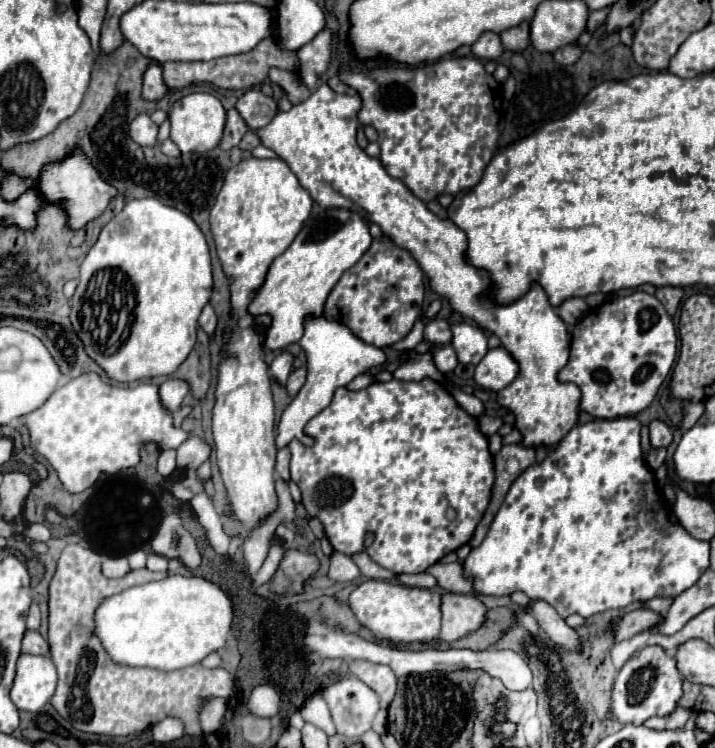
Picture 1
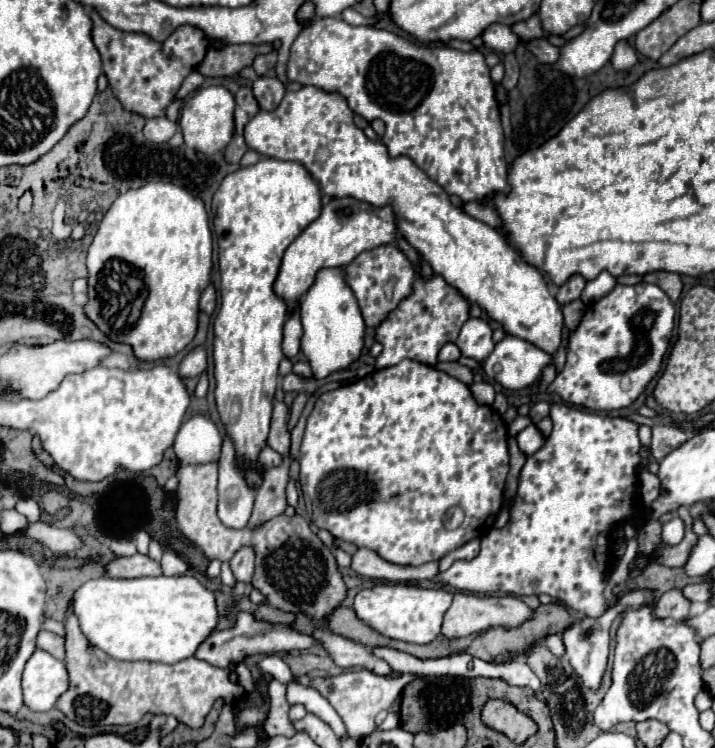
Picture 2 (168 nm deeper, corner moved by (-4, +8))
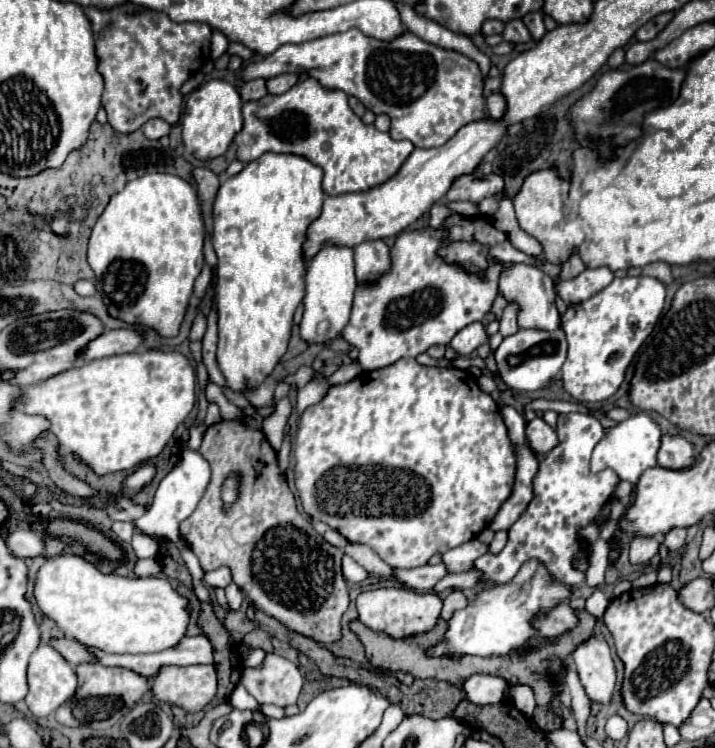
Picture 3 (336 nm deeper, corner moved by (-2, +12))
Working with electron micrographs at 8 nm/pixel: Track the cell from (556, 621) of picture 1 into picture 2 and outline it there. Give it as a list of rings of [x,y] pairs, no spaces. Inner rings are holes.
[[[642,590],[628,592],[628,594],[620,596],[620,600],[610,610],[606,610],[600,618],[584,618],[582,622],[576,620],[576,624],[572,624],[572,628],[568,628],[568,632],[562,632],[562,640],[564,640],[564,646],[566,646],[566,656],[570,658],[570,664],[578,672],[578,676],[582,678],[584,686],[588,686],[588,688],[598,688],[600,686],[602,674],[606,670],[606,658],[609,656],[610,624],[614,622],[614,618],[620,612],[624,612],[624,608],[638,608],[640,604],[644,604],[650,598],[652,598],[652,592],[642,592]]]

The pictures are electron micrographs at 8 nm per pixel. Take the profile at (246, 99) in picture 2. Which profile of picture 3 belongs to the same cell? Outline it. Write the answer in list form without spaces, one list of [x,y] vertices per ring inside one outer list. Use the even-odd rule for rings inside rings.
[[[258,78],[258,80],[250,80],[250,82],[244,82],[242,88],[240,88],[240,96],[244,102],[250,102],[250,100],[260,100],[262,96],[266,96],[268,90],[266,90],[266,80]]]

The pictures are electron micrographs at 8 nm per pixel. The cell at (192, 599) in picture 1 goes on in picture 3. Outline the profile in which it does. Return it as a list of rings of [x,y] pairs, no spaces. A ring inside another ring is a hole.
[[[80,556],[46,558],[36,572],[34,600],[42,616],[56,622],[66,638],[110,654],[160,652],[178,644],[188,626],[188,602],[166,578],[122,578],[102,574]]]

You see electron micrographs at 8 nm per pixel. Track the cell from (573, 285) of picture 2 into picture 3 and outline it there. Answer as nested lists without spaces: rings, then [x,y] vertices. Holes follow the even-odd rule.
[[[572,252],[568,256],[568,260],[562,264],[562,278],[574,278],[576,274],[580,274],[584,270],[584,262],[580,260],[580,254],[578,252]]]

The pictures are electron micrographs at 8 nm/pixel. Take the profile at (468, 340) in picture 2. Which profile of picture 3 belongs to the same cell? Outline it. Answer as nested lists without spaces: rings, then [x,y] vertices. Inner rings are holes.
[[[472,322],[468,324],[466,328],[462,328],[450,342],[450,346],[462,354],[462,356],[468,356],[472,354],[480,344],[486,344],[488,342],[488,336],[486,336],[486,330],[480,322]]]

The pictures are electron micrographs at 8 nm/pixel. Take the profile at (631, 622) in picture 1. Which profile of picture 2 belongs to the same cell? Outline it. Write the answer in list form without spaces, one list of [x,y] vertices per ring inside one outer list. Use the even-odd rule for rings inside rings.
[[[670,590],[652,604],[652,616],[662,618],[662,620],[670,618],[670,620],[682,622],[688,618],[688,608],[690,608],[690,602],[682,596],[682,592]]]

